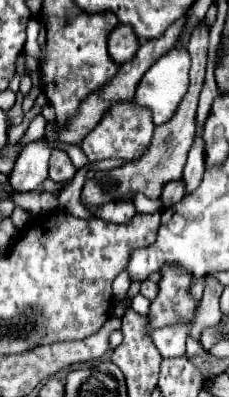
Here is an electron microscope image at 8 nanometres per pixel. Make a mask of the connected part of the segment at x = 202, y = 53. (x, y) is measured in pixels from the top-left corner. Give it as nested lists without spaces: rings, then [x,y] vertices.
[[[204,20],[192,30],[190,42],[186,46],[192,66],[190,66],[190,88],[186,92],[186,96],[182,98],[176,114],[172,116],[172,120],[168,120],[166,124],[154,128],[154,138],[152,144],[148,148],[148,152],[138,158],[138,162],[128,162],[122,164],[118,168],[112,170],[98,170],[96,174],[92,174],[90,178],[86,178],[84,188],[82,188],[82,204],[86,206],[104,206],[108,202],[116,202],[124,196],[142,192],[148,198],[156,200],[164,188],[164,184],[172,182],[172,180],[180,180],[182,176],[182,166],[186,162],[188,150],[194,142],[194,118],[196,118],[196,108],[198,108],[198,96],[204,84],[204,74],[206,74],[206,62],[208,62],[208,38],[210,34],[210,24],[206,24]]]

